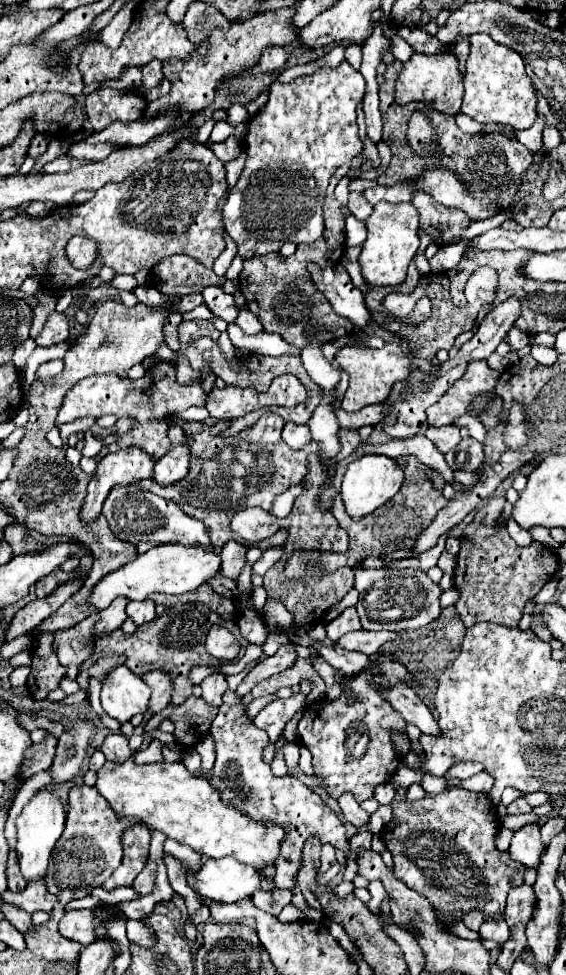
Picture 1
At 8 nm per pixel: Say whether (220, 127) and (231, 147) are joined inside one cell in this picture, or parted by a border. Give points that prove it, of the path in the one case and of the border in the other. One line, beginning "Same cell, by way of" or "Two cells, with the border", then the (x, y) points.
Two cells, with the border (210, 141), (213, 143), (221, 143), (221, 141), (224, 141), (225, 139), (227, 139), (227, 137), (233, 135)

